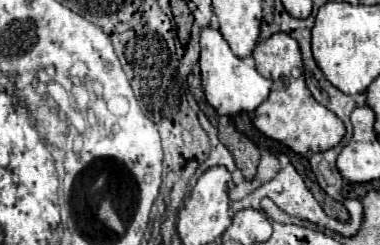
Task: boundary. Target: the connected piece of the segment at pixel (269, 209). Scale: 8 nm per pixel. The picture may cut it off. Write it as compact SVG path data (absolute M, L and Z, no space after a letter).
M269 198L261 200L261 210L273 220L273 222L281 222L281 224L299 224L299 226L311 226L309 222L303 222L299 218L291 218L289 214L283 214L283 210L279 210L275 206L275 202L271 202Z

